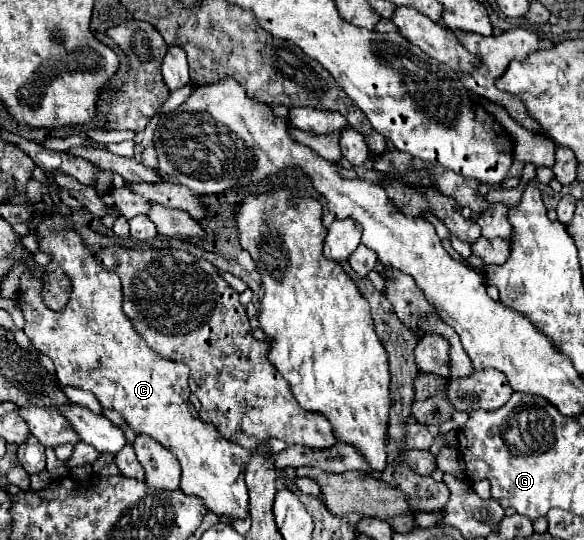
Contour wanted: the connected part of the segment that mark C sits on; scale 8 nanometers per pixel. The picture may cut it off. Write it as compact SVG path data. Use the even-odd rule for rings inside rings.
M30 214L26 224L32 228L34 220L36 228L30 230L30 234L38 238L40 252L52 258L44 272L64 270L72 282L72 292L68 304L54 312L44 306L42 300L44 280L26 270L20 276L18 302L26 318L26 336L36 350L54 362L60 384L92 392L102 408L120 412L136 434L146 434L168 448L182 466L180 490L184 494L202 498L204 506L218 516L248 516L248 490L242 476L252 452L222 438L220 432L214 430L216 426L200 422L190 404L188 366L158 356L146 346L140 334L136 334L136 328L128 322L128 316L122 310L124 296L120 278L112 276L112 272L96 262L94 252L84 244L66 214Z

